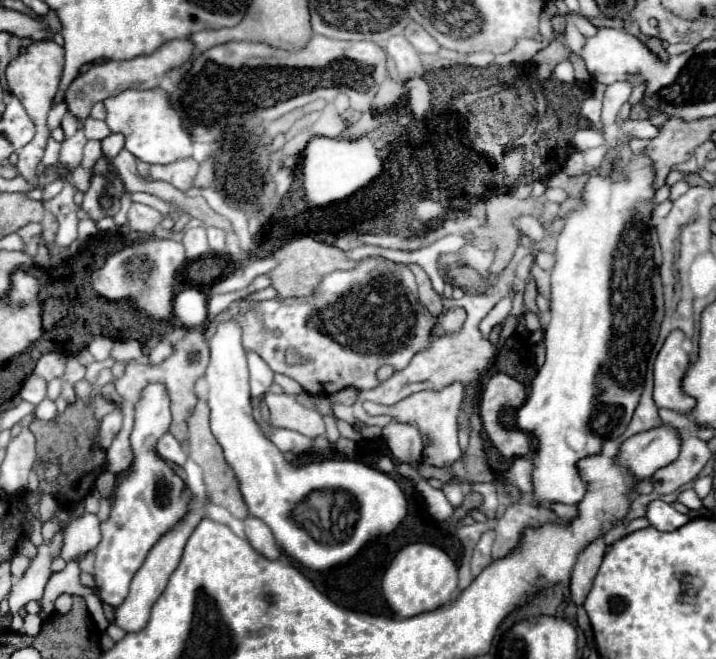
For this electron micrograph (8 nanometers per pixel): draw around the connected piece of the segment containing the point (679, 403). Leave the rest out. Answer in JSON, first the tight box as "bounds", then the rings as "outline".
{"bounds":[653,331,695,415],"outline":[[[681,331],[669,333],[657,359],[655,359],[655,393],[653,399],[659,407],[691,415],[695,397],[683,393],[681,381],[689,369],[689,355],[683,351],[685,335]]]}

